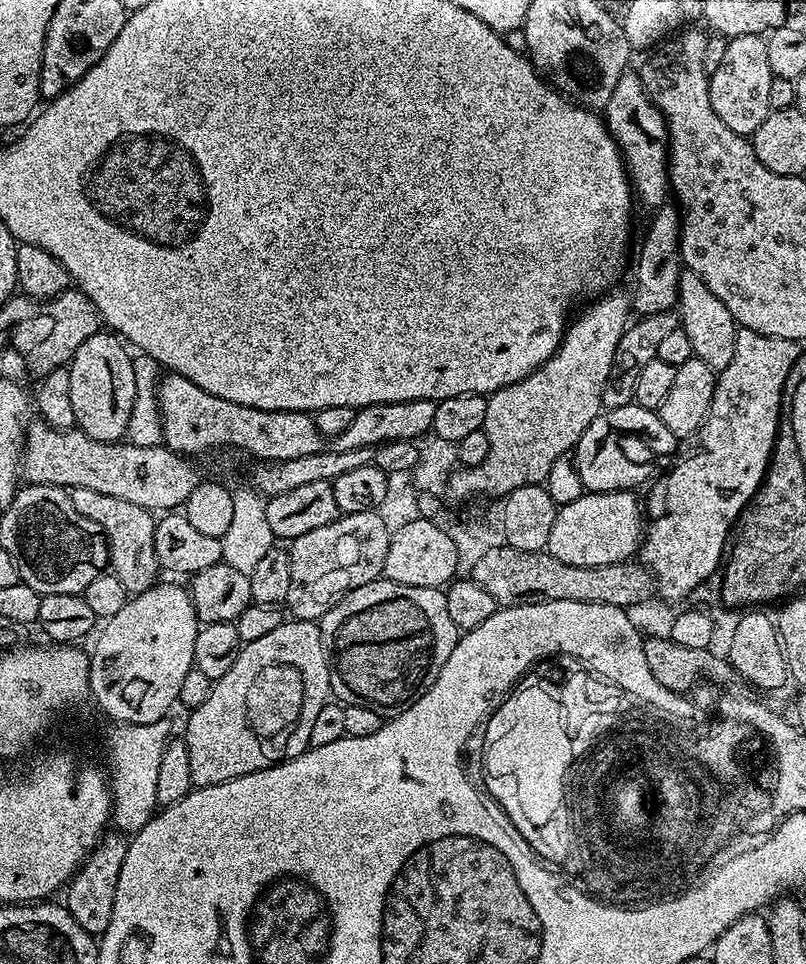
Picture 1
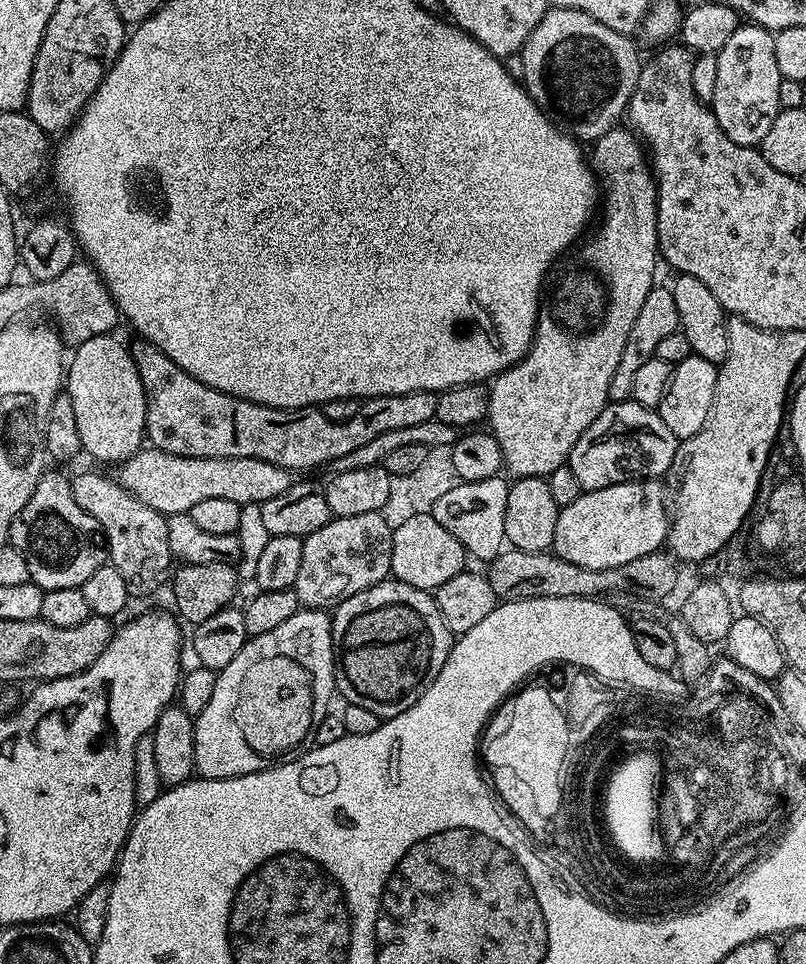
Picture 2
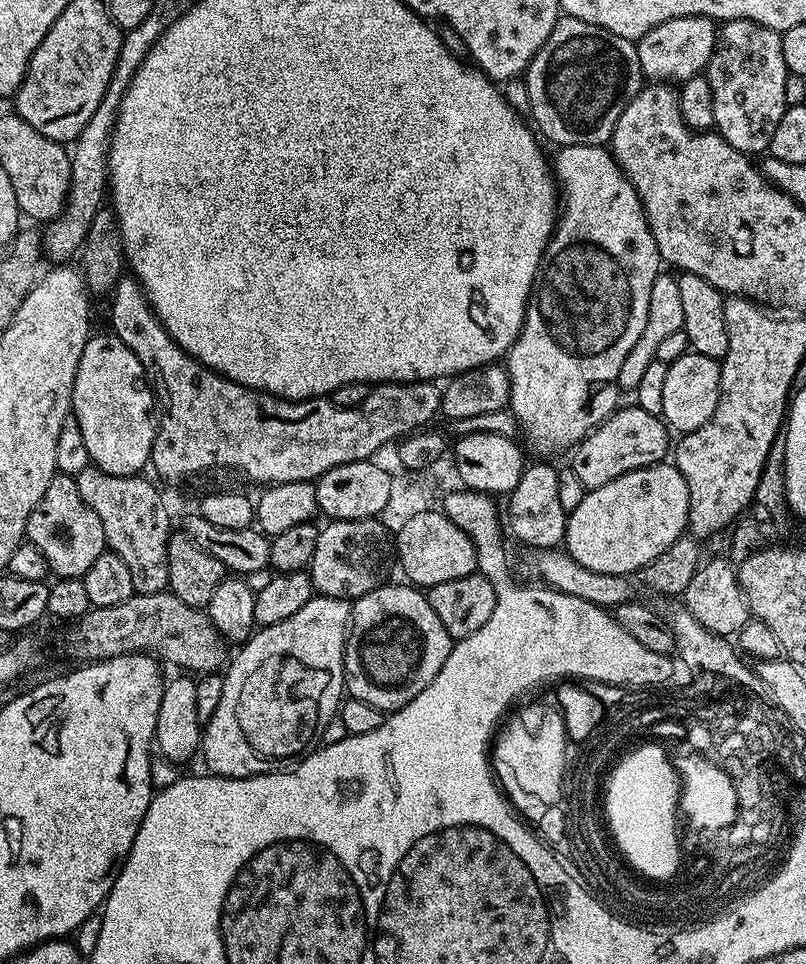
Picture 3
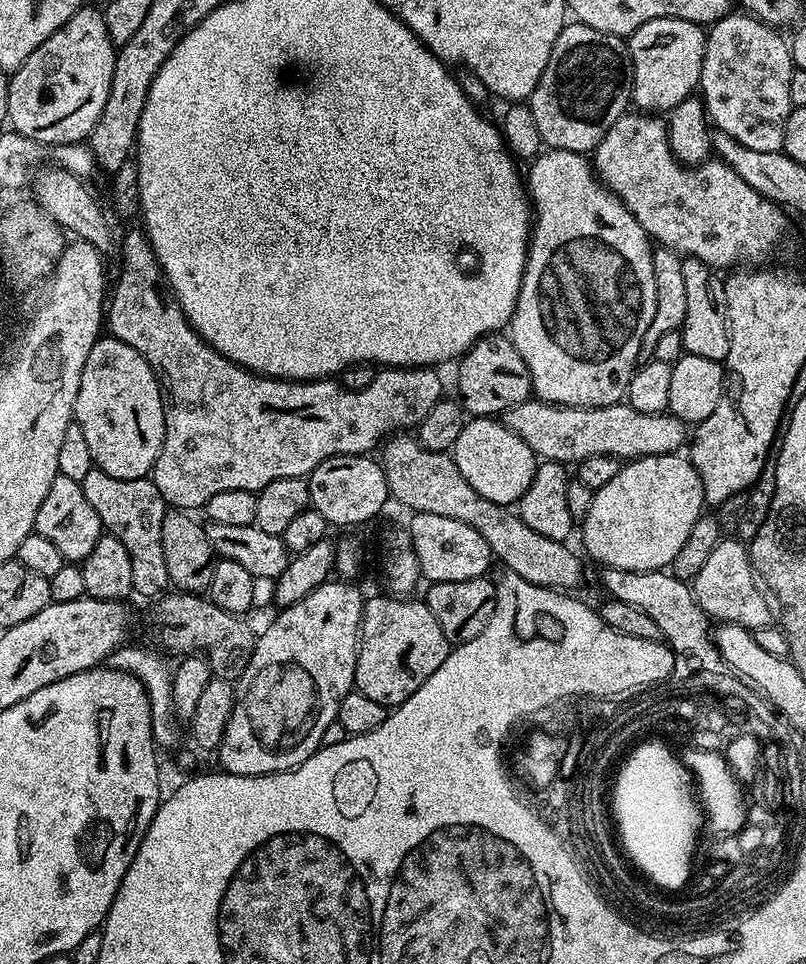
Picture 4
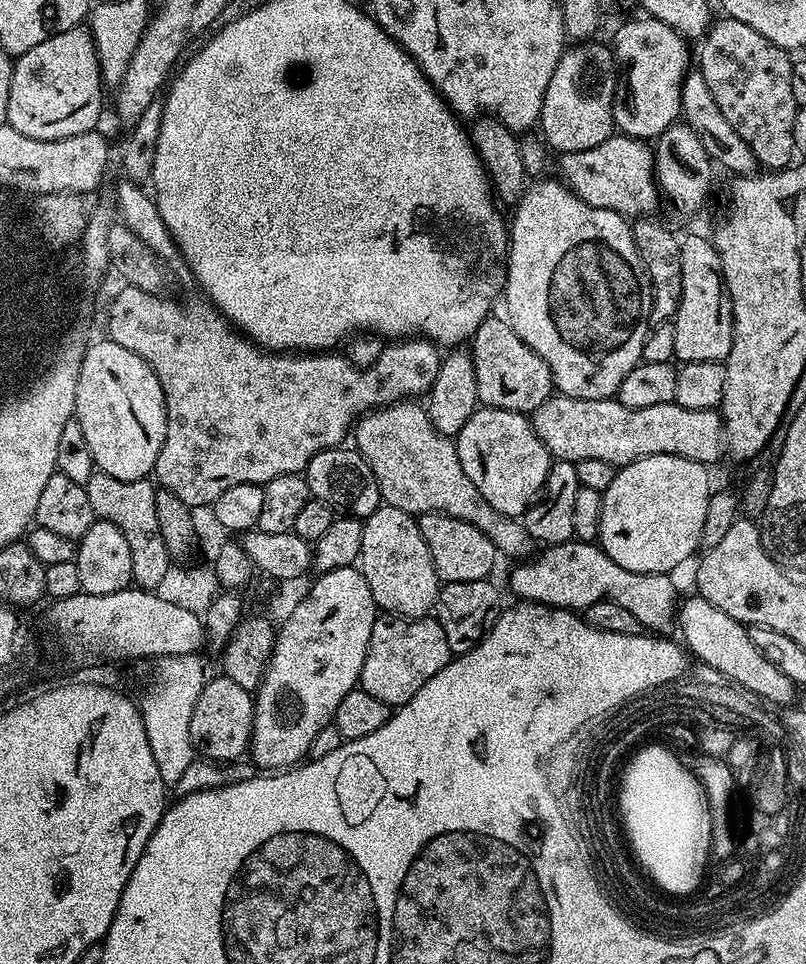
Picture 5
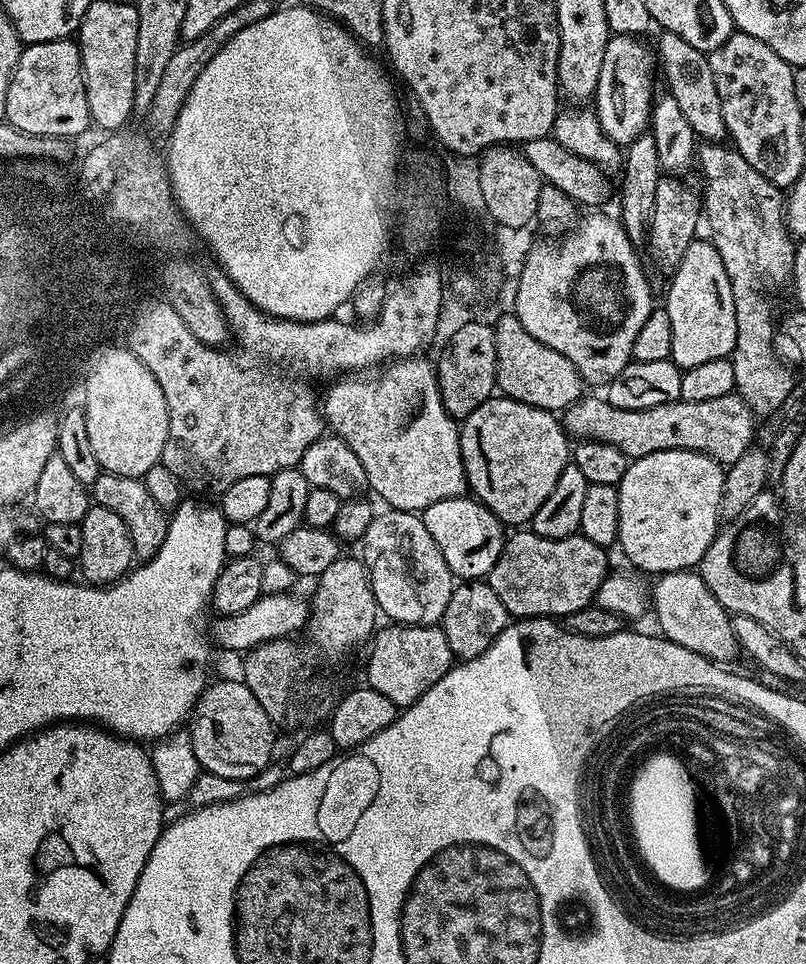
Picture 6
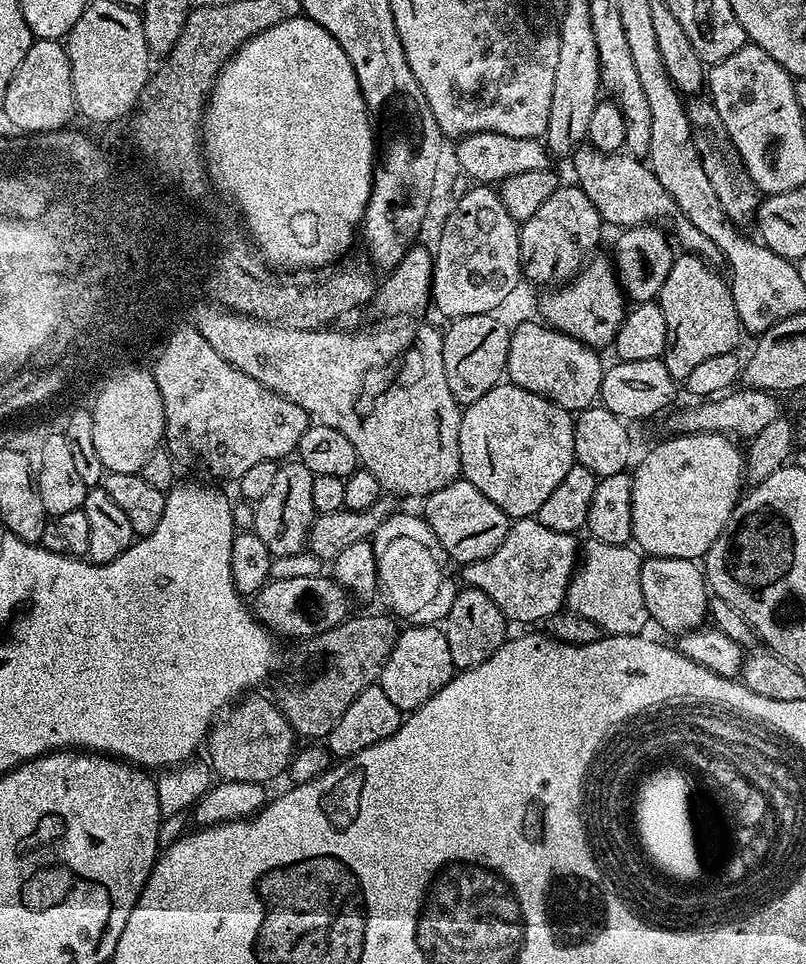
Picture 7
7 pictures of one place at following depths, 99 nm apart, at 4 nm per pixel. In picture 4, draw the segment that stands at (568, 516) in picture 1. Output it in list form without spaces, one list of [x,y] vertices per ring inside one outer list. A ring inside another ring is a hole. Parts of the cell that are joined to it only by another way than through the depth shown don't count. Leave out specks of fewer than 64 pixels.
[[[680,454],[641,456],[640,459],[633,459],[631,462],[625,463],[614,474],[614,478],[610,478],[610,482],[606,482],[606,486],[593,491],[590,510],[586,514],[584,521],[582,521],[584,548],[604,568],[617,568],[618,570],[626,570],[627,572],[659,572],[667,569],[674,562],[678,550],[682,550],[682,545],[685,544],[686,538],[690,538],[690,530],[694,530],[694,522],[700,520],[705,508],[702,478],[698,474],[696,467],[693,466],[691,459],[684,457],[683,460]]]

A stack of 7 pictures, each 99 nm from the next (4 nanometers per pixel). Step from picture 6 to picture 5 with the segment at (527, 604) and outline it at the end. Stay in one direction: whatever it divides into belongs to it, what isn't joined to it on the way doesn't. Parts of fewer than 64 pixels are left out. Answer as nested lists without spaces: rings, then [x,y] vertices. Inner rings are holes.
[[[575,538],[566,544],[553,544],[544,552],[525,559],[508,576],[512,592],[529,604],[547,604],[549,609],[587,610],[599,600],[613,600],[626,606],[645,630],[652,634],[668,634],[678,616],[676,584],[671,575],[662,572],[622,570],[614,558],[604,553],[599,543]]]

